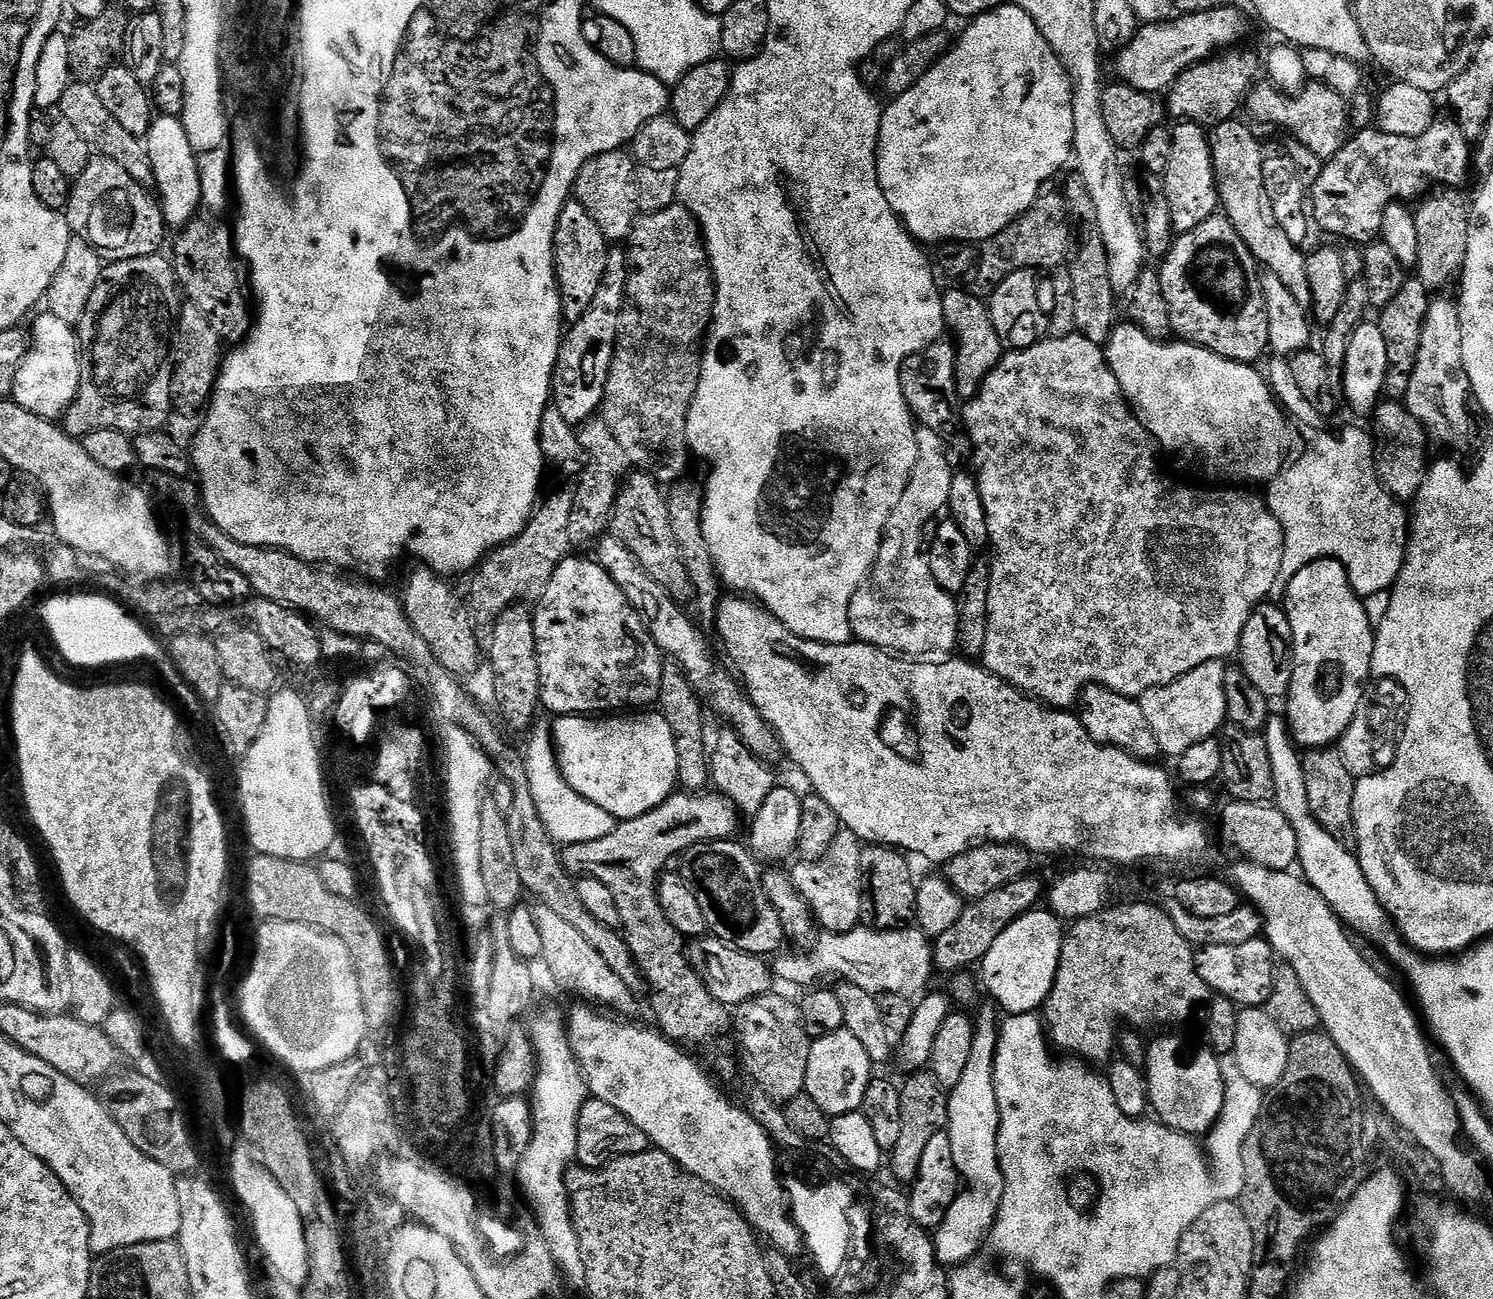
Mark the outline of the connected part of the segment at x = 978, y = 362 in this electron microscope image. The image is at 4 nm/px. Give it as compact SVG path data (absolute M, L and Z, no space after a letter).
M952 288L948 292L947 289L941 295L940 301L944 323L956 349L956 389L961 401L967 402L975 398L990 370L998 366L998 362L1004 357L1006 345L998 330L994 330L987 303L975 291Z

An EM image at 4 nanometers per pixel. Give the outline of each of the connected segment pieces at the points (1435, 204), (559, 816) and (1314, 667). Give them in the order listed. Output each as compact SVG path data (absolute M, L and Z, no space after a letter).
M1441 187L1439 190L1429 191L1414 208L1415 229L1418 230L1418 260L1414 272L1422 282L1422 286L1426 286L1429 293L1432 294L1443 293L1445 291L1443 288L1448 288L1451 284L1453 287L1464 270L1470 200L1469 197L1464 197L1462 193L1463 191L1454 188Z
M537 723L531 729L532 737L528 740L528 749L523 749L522 755L526 774L530 778L530 794L534 794L534 806L538 806L538 814L542 814L542 826L550 834L550 838L557 845L577 844L578 842L598 842L598 838L606 838L615 830L617 821L602 806L594 806L590 798L582 798L578 790L566 782L566 778L560 769L560 763L556 761L556 745L552 742L552 729L546 723Z
M1315 560L1310 566L1302 566L1284 592L1282 607L1290 622L1294 658L1292 685L1286 697L1288 727L1292 729L1293 741L1301 749L1327 748L1343 736L1358 710L1358 702L1362 702L1365 687L1372 676L1376 633L1366 616L1363 599L1356 595L1348 571L1340 560Z

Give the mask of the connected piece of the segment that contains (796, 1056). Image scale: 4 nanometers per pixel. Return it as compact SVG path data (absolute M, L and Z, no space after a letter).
M769 994L755 996L734 1008L734 1032L738 1037L738 1048L744 1051L742 1064L748 1067L750 1075L756 1079L755 1087L776 1104L788 1104L790 1098L804 1092L806 1082L806 1062L810 1062L812 1037L806 1034L802 1022L799 1003L784 996Z

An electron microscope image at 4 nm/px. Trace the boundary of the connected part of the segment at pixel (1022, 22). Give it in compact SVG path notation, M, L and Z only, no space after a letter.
M1005 3L1003 8L995 8L975 17L972 24L960 36L960 41L953 43L948 52L921 78L910 90L895 97L892 105L883 109L880 117L880 137L876 147L876 169L878 182L882 186L882 194L886 194L886 202L890 202L890 210L898 214L904 221L904 227L912 235L912 239L921 245L936 244L943 246L949 242L963 242L979 245L994 234L998 234L1006 226L1010 226L1041 195L1044 183L1063 166L1069 163L1073 155L1072 139L1074 138L1074 106L1072 105L1072 80L1062 62L1050 50L1046 38L1034 26L1030 14L1016 7L1015 3Z

